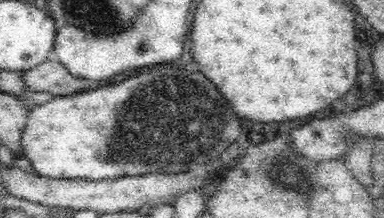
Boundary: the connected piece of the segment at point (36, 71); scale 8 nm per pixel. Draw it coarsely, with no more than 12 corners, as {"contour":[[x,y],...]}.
{"contour":[[52,57],[25,71],[30,93],[79,93],[85,80]]}

